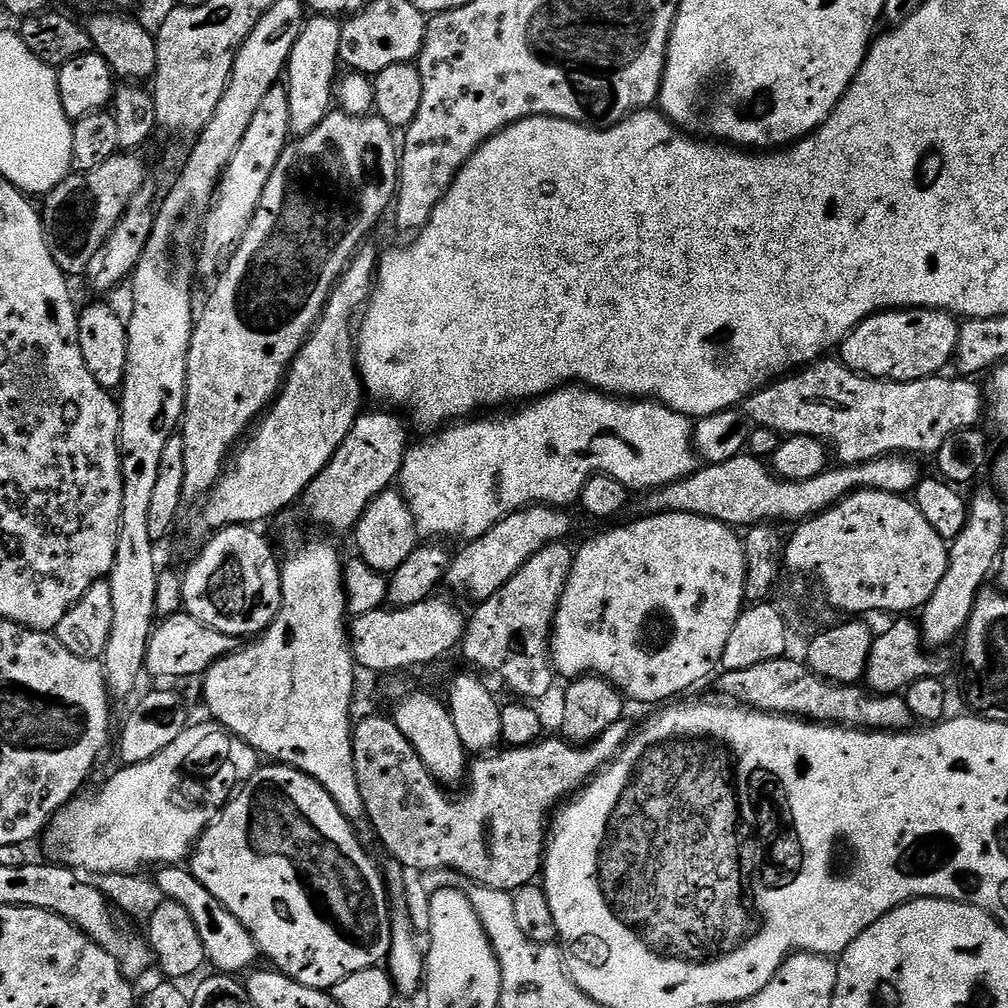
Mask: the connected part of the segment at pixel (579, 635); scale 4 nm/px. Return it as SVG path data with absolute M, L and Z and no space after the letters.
M689 512L641 517L633 524L600 532L575 549L570 578L552 623L552 667L561 677L603 676L629 701L660 706L688 694L683 692L717 671L730 630L746 607L746 562L741 537L722 522Z

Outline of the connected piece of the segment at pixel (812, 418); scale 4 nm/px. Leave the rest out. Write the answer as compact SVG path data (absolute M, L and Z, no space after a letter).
M821 358L811 364L777 378L755 394L748 397L742 411L757 428L769 428L780 433L781 437L813 436L828 445L831 455L836 456L841 465L865 464L877 460L879 456L907 454L912 458L935 457L936 451L950 438L950 434L964 428L975 428L986 416L986 392L976 385L972 378L951 380L948 374L927 376L914 382L894 382L875 380L851 372L839 359Z

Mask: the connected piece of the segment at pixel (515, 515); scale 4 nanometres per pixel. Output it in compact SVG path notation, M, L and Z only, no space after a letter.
M529 506L512 512L505 520L498 522L486 535L477 540L467 541L459 553L453 555L451 564L446 569L447 587L452 587L457 592L457 597L468 595L472 602L489 600L495 592L502 590L526 562L538 550L547 544L567 541L572 532L572 520L567 516L567 511L556 506Z

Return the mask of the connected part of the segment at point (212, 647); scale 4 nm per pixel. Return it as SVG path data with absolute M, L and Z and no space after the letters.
M181 610L172 616L163 617L153 627L144 666L149 677L161 676L164 679L161 681L164 682L188 680L191 676L200 678L210 670L210 666L214 666L214 662L218 662L223 656L229 656L237 647L237 637L222 634L222 630L214 630L214 626L206 626L189 612Z

